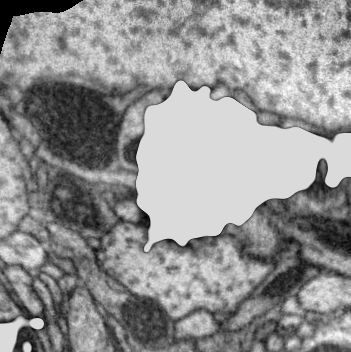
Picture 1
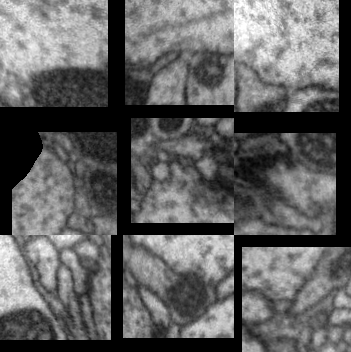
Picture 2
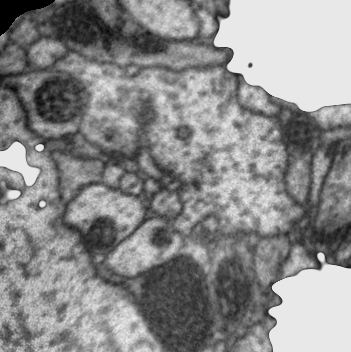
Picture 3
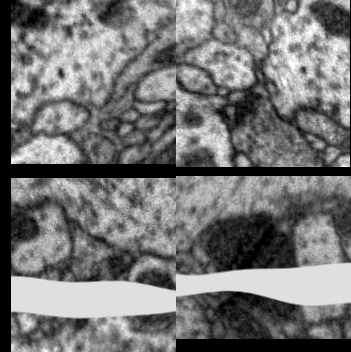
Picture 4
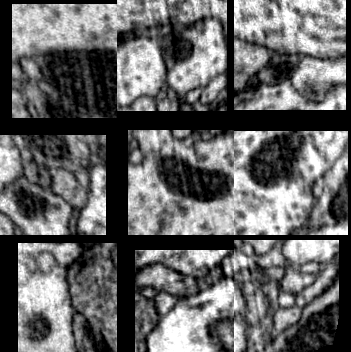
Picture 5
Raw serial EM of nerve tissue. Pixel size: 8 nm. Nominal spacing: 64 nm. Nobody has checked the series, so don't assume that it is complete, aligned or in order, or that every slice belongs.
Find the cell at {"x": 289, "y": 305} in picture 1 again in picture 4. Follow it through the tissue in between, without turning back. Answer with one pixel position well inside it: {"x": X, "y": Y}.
{"x": 147, "y": 108}

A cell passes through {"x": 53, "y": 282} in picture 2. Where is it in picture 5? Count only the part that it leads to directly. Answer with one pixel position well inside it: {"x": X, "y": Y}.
{"x": 0, "y": 227}

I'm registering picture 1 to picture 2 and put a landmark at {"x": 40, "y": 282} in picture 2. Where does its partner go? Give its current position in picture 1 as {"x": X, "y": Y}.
{"x": 22, "y": 299}

